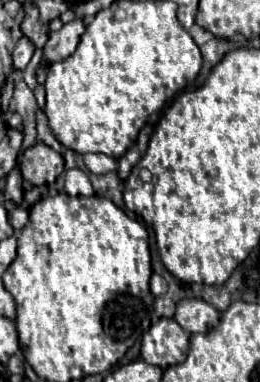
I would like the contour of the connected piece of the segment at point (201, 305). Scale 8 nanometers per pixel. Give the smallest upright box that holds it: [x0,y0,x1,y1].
[175,300,219,332]

